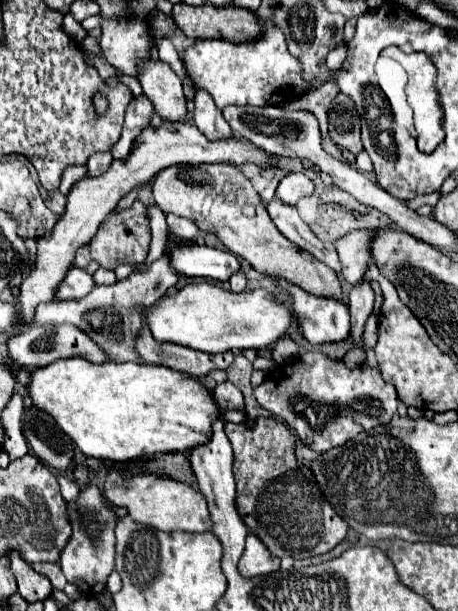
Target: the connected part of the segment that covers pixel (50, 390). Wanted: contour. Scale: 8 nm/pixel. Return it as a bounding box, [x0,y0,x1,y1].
[27,357,219,463]

